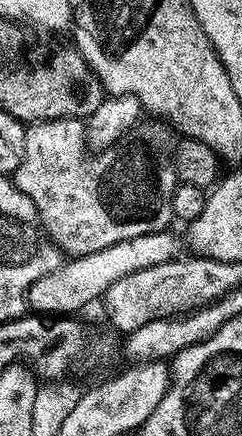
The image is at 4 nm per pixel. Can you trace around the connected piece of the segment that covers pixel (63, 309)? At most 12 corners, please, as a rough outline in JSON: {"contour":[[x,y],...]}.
{"contour":[[166,228],[70,257],[37,278],[28,309],[76,315],[123,276],[174,261]]}

